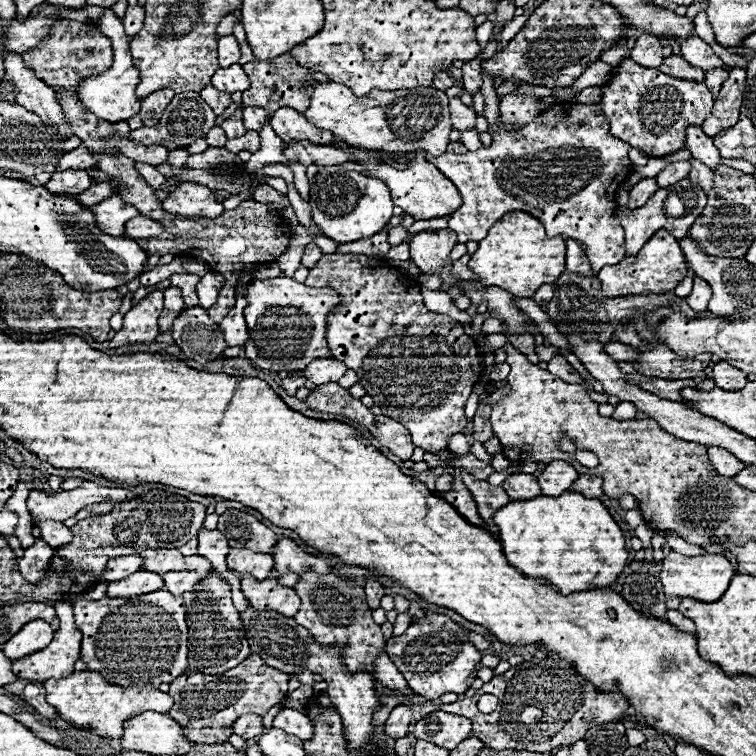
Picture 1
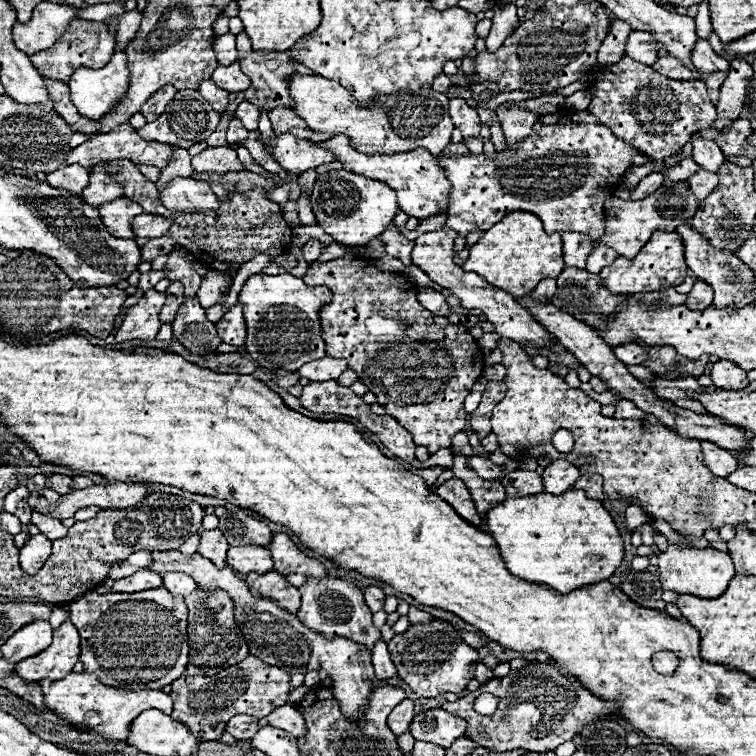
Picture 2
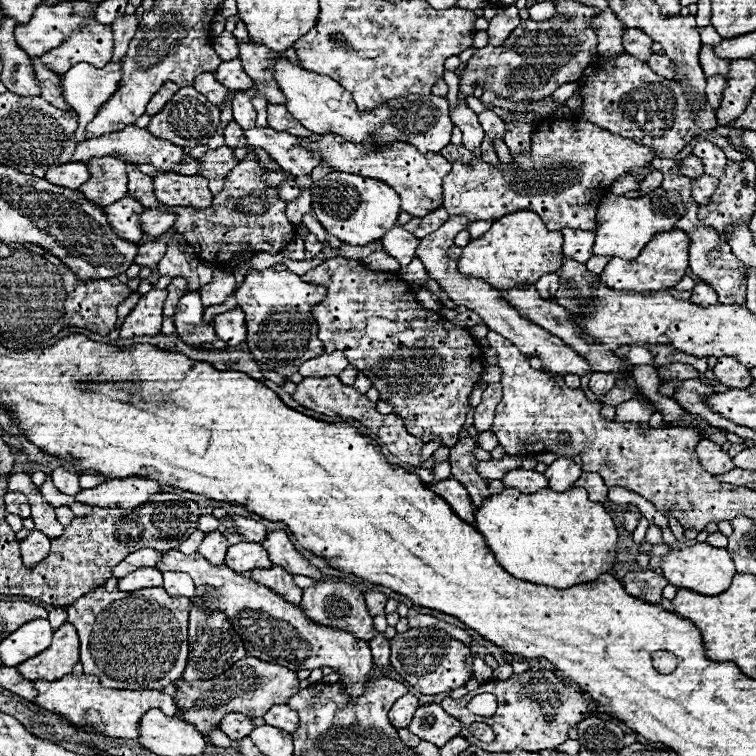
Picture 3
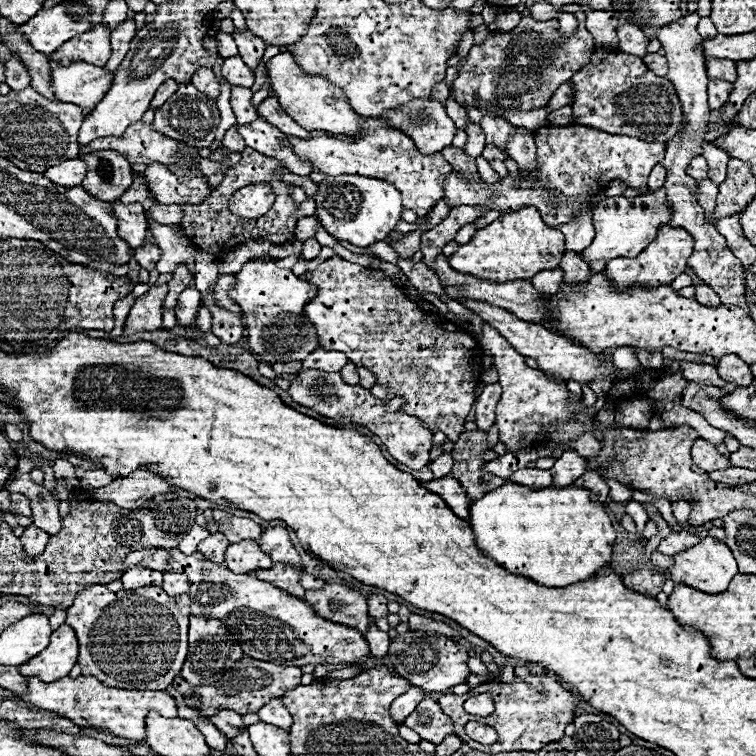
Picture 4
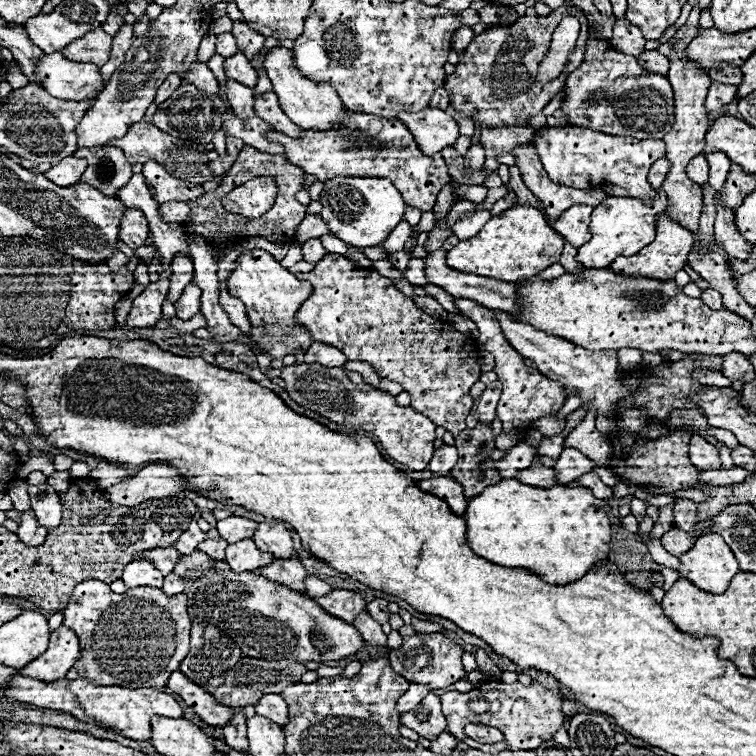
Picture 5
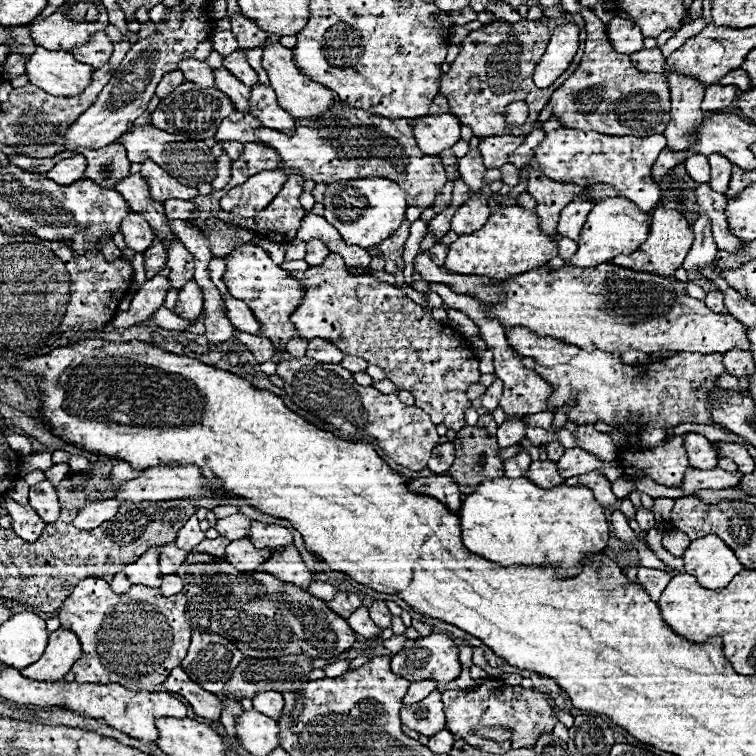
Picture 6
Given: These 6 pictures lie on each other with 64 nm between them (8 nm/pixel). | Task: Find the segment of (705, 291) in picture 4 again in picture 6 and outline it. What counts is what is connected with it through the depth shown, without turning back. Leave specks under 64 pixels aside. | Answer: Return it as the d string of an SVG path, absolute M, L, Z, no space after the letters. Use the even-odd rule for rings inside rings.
M718 290L708 292L706 298L704 298L704 302L706 302L706 306L708 306L712 312L724 312L724 310L726 310L726 308L724 308L724 296L722 296Z

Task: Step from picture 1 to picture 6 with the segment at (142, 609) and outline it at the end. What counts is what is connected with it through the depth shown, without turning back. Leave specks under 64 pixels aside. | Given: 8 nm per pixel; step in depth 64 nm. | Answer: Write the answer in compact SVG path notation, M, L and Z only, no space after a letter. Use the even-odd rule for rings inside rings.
M84 578L64 600L64 606L58 612L62 628L72 630L82 644L82 656L72 666L76 682L80 684L120 684L128 690L154 690L164 684L168 674L180 666L188 652L190 644L190 624L184 616L186 596L174 594L166 597L158 588L148 588L144 584L132 584L128 592L114 594L110 584L102 578Z

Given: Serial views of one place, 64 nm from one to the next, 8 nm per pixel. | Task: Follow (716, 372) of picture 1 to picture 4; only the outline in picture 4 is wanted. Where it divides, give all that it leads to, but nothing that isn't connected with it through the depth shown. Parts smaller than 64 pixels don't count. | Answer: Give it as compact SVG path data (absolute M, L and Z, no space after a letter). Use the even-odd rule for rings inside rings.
M728 354L724 356L718 366L718 376L730 384L736 384L736 386L748 386L754 378L752 378L752 372L750 372L750 366L746 362L740 362L740 358L736 358L734 354Z

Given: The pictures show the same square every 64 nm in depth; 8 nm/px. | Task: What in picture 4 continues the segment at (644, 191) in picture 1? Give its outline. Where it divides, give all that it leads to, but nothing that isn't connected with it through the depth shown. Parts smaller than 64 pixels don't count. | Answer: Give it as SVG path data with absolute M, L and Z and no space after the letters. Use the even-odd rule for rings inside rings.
M656 164L656 166L654 166L654 170L652 170L652 172L650 172L650 176L648 176L648 182L646 182L648 190L650 190L650 192L654 192L654 190L662 188L664 178L666 178L666 170L664 170L660 164Z

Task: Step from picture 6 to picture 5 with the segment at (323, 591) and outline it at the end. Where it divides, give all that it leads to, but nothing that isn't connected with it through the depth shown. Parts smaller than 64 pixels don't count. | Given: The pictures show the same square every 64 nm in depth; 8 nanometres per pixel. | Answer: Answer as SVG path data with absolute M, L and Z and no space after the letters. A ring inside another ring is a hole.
M306 576L304 586L306 586L306 594L312 596L312 598L314 598L314 596L324 596L324 594L330 592L330 586L328 586L324 580L316 578L316 576Z

